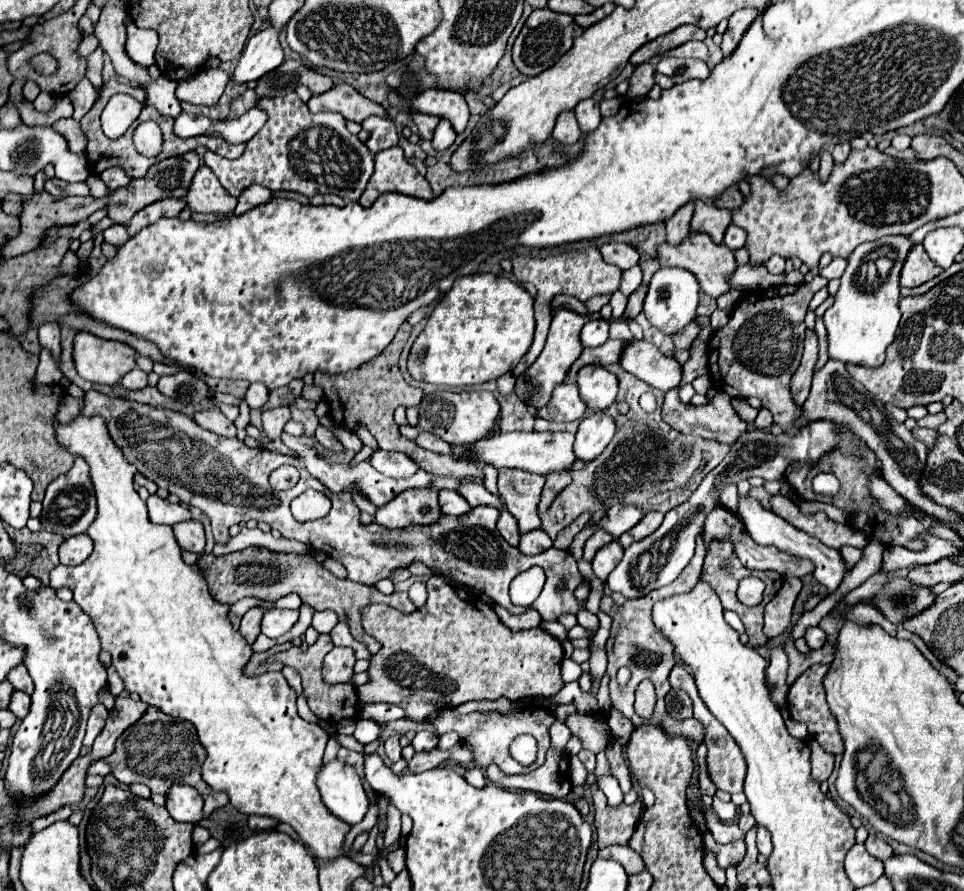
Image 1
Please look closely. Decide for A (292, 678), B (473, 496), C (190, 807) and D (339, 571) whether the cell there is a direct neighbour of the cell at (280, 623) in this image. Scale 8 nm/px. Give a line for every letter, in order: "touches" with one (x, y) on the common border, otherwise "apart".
A: apart
B: apart
C: apart
D: apart

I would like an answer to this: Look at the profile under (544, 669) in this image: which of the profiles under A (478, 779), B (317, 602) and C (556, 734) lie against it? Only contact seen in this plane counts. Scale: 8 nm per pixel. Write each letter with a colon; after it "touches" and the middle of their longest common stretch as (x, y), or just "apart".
A: apart
B: touches (372, 635)
C: apart

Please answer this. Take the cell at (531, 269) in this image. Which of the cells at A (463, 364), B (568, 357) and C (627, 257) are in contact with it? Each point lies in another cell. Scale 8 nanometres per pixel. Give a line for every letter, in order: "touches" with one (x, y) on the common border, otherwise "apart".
A: touches (529, 346)
B: touches (539, 354)
C: touches (607, 262)

